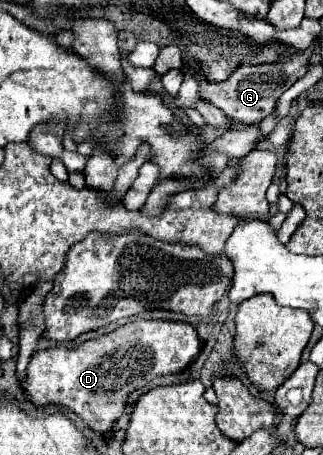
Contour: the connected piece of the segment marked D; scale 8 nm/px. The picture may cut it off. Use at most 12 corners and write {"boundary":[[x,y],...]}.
{"boundary":[[134,320],[32,356],[24,390],[110,438],[128,396],[188,368],[192,324]]}

